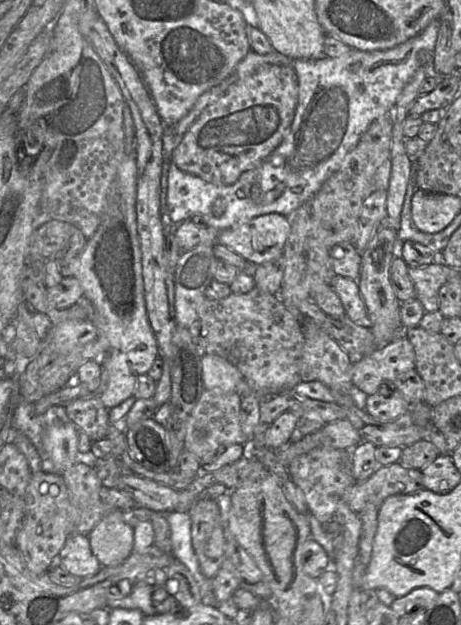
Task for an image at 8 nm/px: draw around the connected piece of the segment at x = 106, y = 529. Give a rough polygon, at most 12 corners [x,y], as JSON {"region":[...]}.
{"region":[[120,510],[87,536],[102,567],[132,553],[133,528]]}

